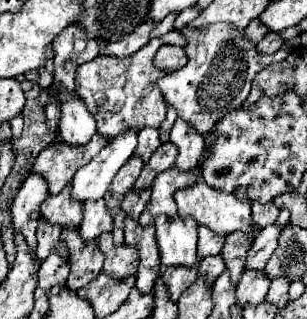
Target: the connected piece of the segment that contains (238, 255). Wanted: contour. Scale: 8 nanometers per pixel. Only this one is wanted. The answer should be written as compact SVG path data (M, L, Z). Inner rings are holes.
M239 230L235 234L229 234L223 246L223 260L227 270L231 270L231 280L233 284L241 278L243 270L245 270L245 258L247 258L247 250L253 246L253 238L247 238L245 234L239 234Z

